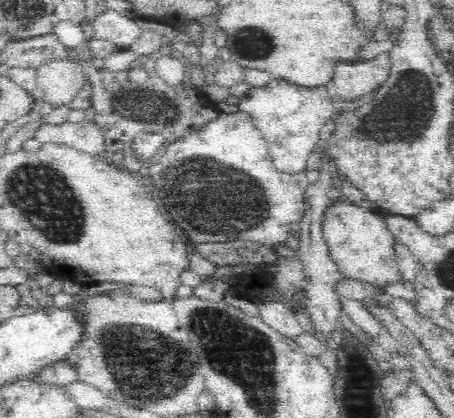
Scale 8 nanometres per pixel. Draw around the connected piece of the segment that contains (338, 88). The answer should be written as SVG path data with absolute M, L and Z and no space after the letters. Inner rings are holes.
M388 53L375 55L370 62L339 63L330 87L337 98L352 102L377 90L390 75L390 66Z

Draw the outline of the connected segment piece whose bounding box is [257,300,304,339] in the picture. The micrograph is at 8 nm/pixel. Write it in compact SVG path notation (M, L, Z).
M270 300L258 303L257 308L262 321L268 324L272 330L276 330L284 336L294 339L304 331L304 328L300 326L296 319L294 310L288 304Z

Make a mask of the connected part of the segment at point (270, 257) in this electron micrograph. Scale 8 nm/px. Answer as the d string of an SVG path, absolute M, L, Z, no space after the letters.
M251 240L196 244L192 252L196 252L202 258L220 266L249 264L267 266L277 260L272 247Z

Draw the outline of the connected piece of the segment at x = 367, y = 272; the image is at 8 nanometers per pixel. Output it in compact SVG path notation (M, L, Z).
M336 203L324 213L323 235L334 264L350 277L382 288L401 281L402 275L394 250L395 236L382 217L350 203Z

